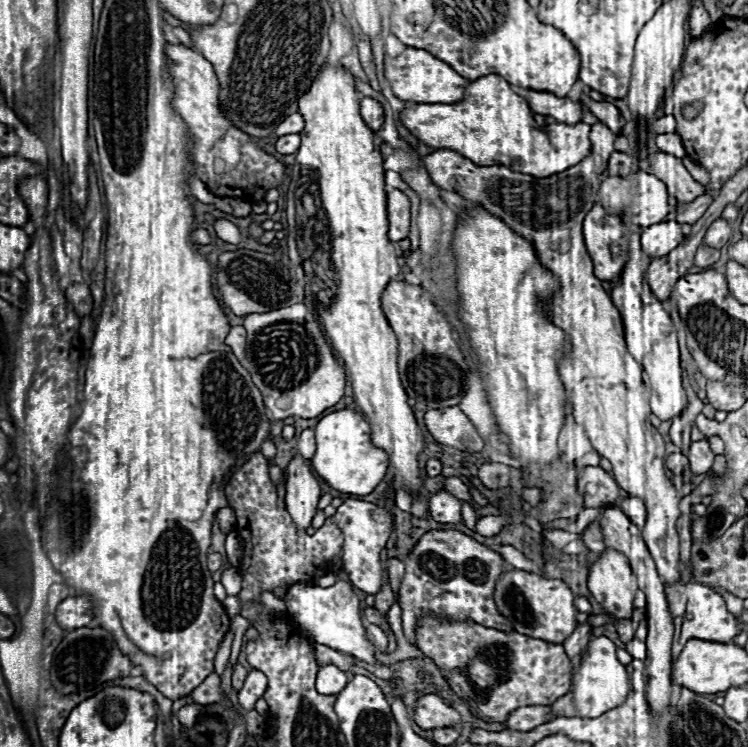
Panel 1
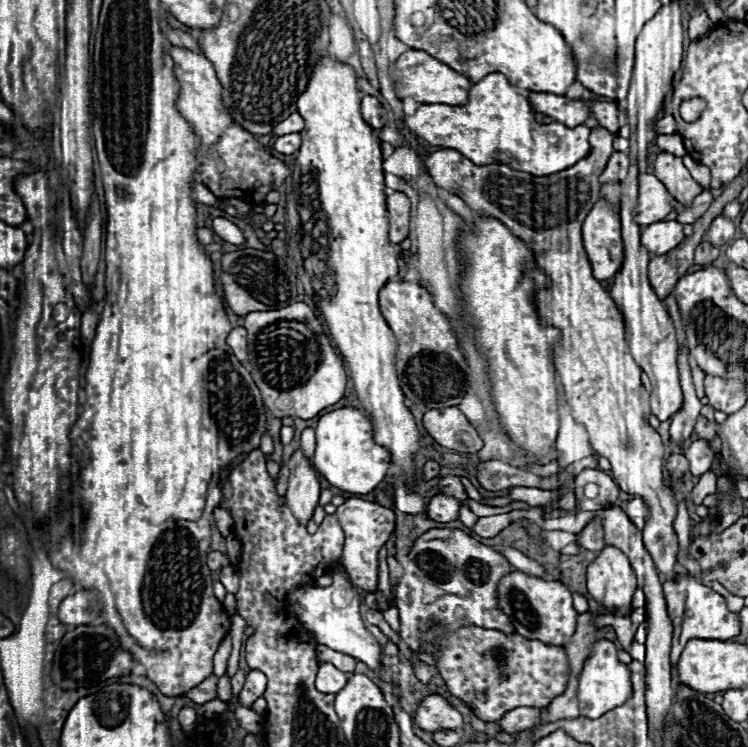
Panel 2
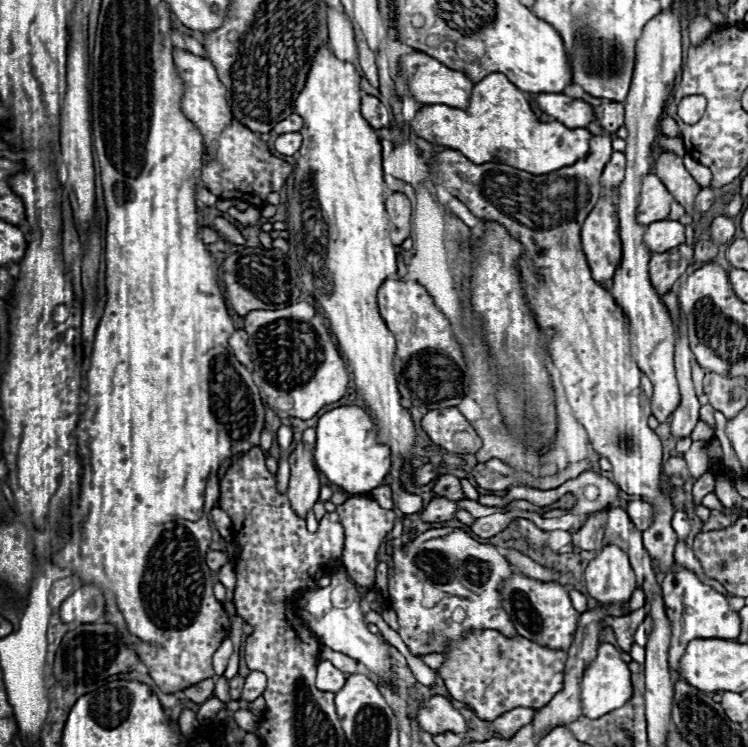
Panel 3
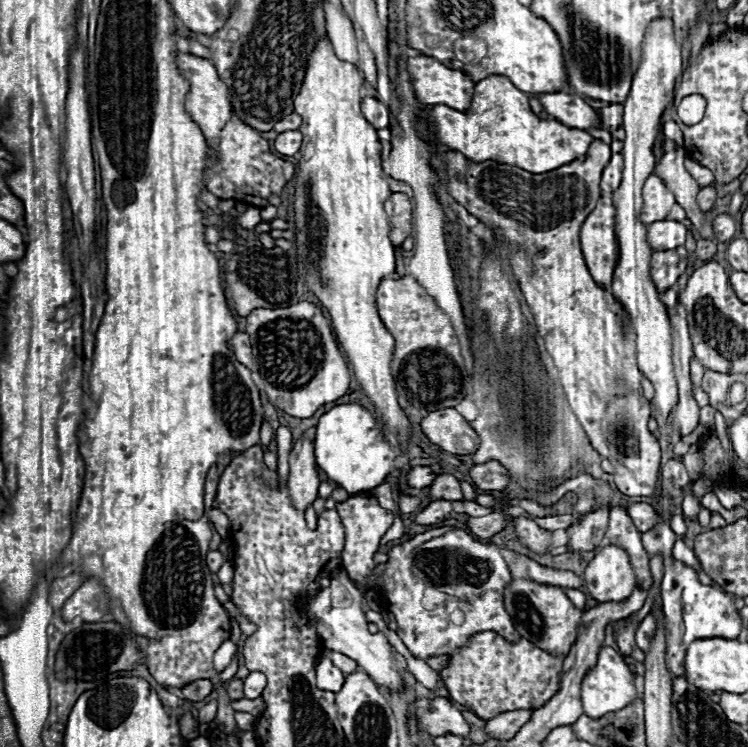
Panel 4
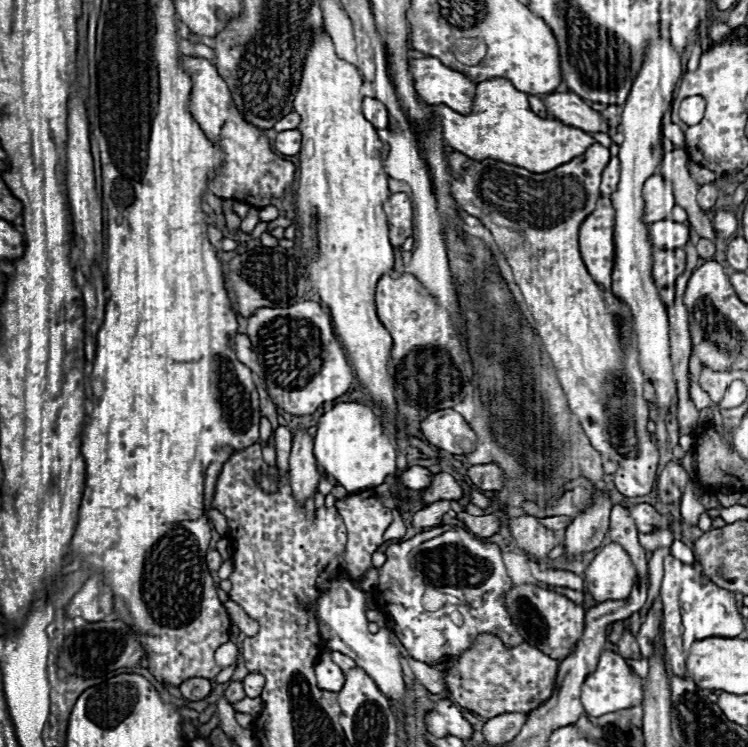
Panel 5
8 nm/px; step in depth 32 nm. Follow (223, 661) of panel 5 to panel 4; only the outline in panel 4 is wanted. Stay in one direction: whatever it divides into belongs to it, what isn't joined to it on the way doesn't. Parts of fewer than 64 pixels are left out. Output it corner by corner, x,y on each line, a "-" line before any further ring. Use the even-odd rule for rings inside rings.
226,640
226,642
222,642
222,646
216,650
216,654
214,654
214,668
218,670
218,674
230,664
230,660
232,660
232,656
236,654
236,646
230,642
230,640

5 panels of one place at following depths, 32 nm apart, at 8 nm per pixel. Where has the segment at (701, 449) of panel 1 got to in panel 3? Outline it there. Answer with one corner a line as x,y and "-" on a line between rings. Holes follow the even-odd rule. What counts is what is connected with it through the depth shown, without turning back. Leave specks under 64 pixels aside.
698,440
698,442
692,442
690,450
684,454
686,462
688,462
688,470
694,478
700,478
700,474
704,474
708,470
708,464
710,464
710,456
708,456
708,442
704,440

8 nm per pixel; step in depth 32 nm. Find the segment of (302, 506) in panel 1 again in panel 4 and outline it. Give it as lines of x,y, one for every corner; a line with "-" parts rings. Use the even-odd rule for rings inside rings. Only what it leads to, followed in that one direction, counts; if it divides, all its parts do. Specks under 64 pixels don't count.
304,436
296,440
290,452
290,478
288,490
296,510
306,512
306,508
318,498
320,476
314,462
314,448

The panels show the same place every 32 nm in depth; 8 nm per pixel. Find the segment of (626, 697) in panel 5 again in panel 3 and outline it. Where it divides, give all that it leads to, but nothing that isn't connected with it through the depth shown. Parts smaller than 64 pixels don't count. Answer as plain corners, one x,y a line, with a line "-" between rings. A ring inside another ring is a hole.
600,642
596,658
586,666
584,676
580,680
580,706
582,706
582,714
592,718
592,720
600,718
606,712
612,712
612,710
624,706
628,702
628,698
632,698
632,694
634,694
634,688
632,688
628,664
620,660
620,652
612,644

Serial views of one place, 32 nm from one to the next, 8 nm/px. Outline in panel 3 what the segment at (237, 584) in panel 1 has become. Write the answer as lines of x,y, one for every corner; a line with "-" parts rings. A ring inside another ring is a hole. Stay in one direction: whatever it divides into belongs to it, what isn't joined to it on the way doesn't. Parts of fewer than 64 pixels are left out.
228,562
218,571
218,578
225,588
234,591
236,587
236,573
233,563

